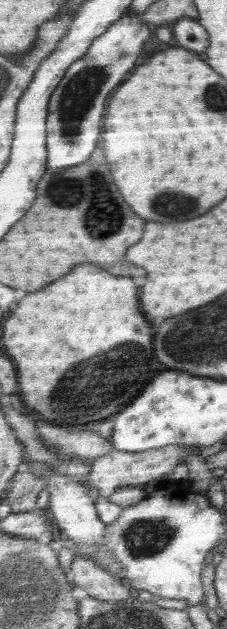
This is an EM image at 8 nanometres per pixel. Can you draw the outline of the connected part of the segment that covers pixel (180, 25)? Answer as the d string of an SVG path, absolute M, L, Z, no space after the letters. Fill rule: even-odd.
M189 17L177 20L171 24L173 43L185 49L191 49L195 53L205 53L211 43L211 37L207 29Z

